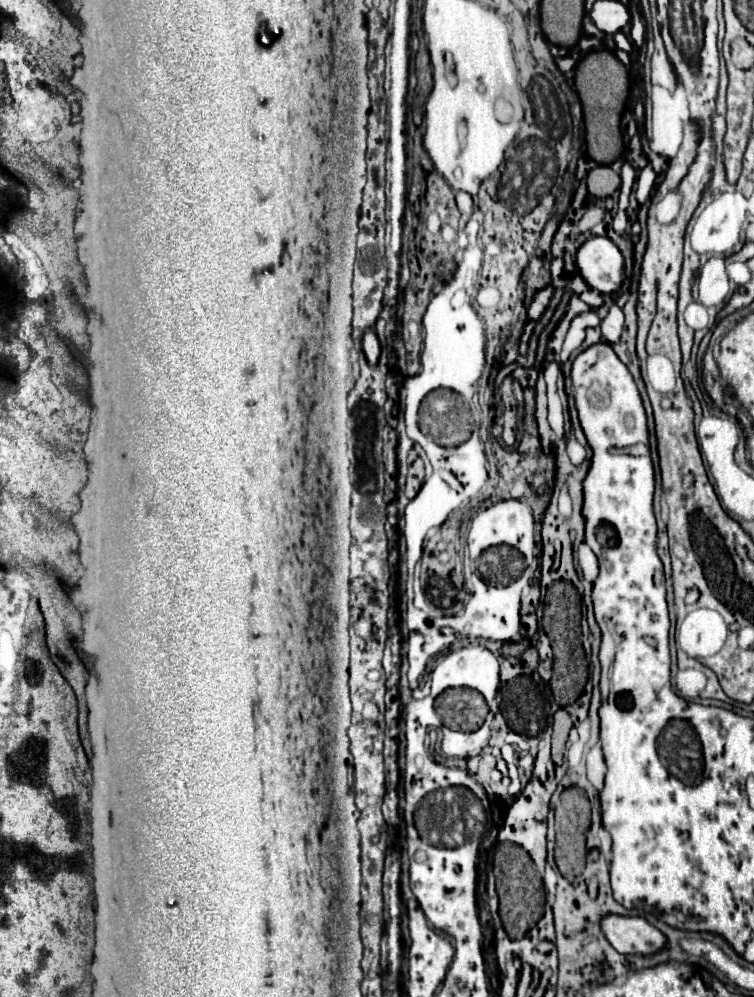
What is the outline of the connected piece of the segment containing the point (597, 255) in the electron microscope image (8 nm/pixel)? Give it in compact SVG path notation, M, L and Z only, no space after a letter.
M591 236L575 256L577 270L585 284L601 294L613 294L623 282L623 256L607 236Z

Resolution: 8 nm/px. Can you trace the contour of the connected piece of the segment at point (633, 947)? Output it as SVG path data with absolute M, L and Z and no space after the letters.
M611 914L601 922L603 934L619 954L651 956L667 948L667 938L643 918Z

